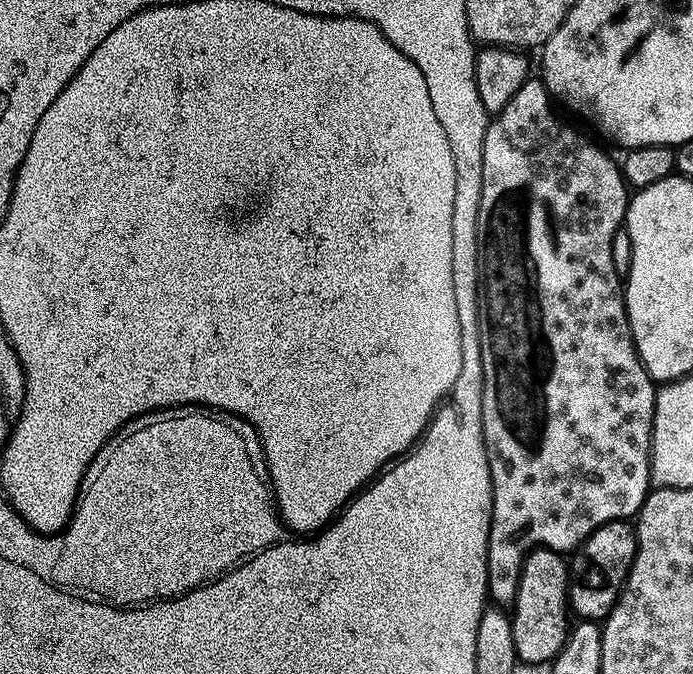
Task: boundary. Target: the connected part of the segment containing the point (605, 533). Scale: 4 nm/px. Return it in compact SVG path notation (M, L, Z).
M631 519L611 520L598 526L578 549L580 560L571 561L570 580L580 588L592 588L592 608L601 614L611 612L628 581L636 557L636 526Z

